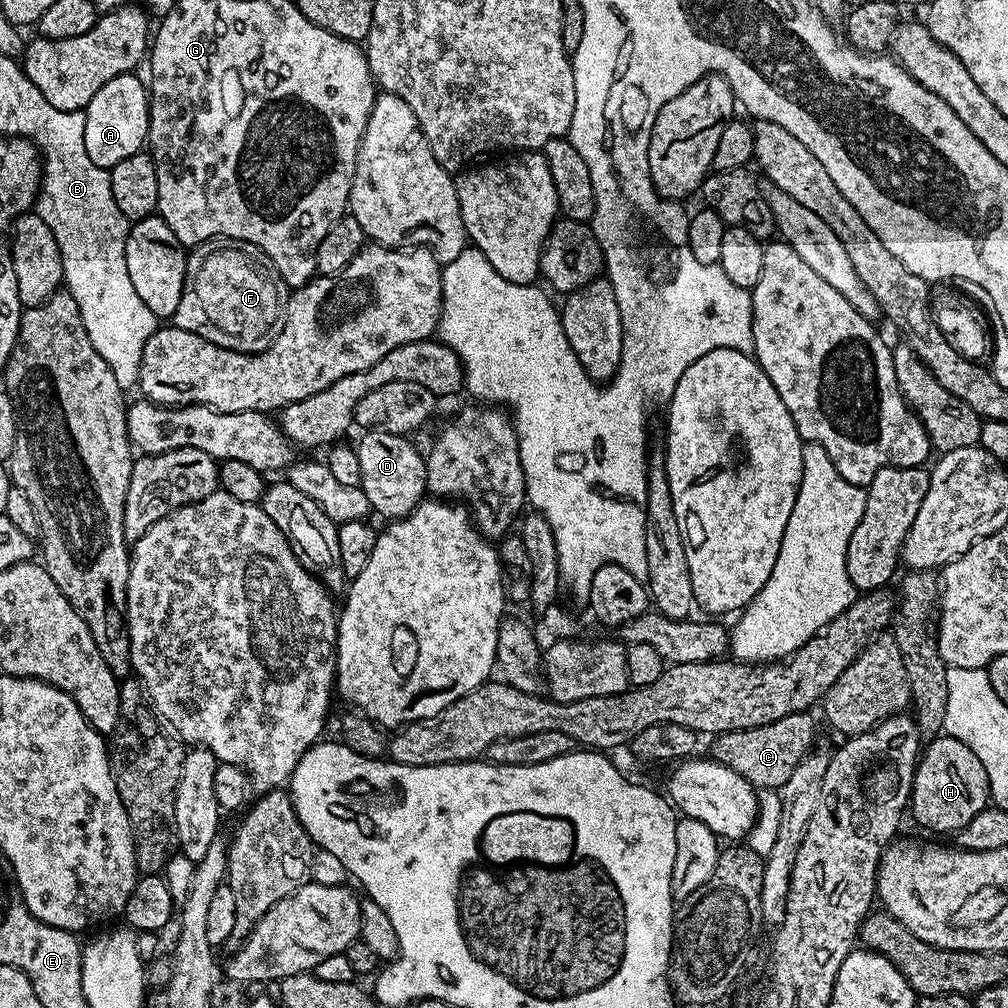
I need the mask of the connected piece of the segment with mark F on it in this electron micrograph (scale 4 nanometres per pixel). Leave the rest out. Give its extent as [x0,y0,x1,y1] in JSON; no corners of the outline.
[170,238,289,352]

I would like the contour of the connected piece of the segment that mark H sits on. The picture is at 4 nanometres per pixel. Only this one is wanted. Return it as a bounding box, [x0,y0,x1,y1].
[910,734,989,834]

